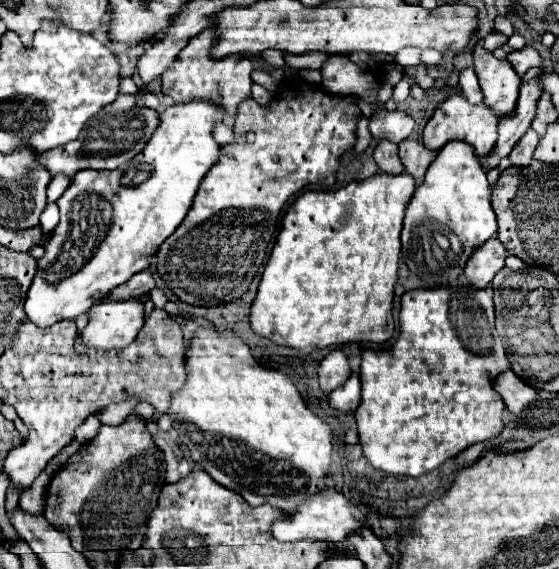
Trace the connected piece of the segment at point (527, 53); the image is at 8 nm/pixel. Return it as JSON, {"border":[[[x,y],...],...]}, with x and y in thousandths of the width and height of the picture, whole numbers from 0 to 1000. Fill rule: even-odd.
{"border":[[[936,83],[928,90],[914,90],[907,97],[907,107],[918,114],[918,121],[928,132],[939,132],[939,125],[950,118],[971,118],[971,104],[953,83]]]}

